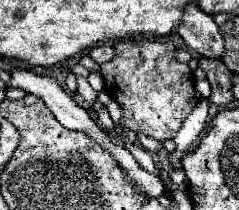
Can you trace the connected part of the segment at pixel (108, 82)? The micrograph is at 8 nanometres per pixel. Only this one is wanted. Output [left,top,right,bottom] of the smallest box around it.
[101,41,201,141]

